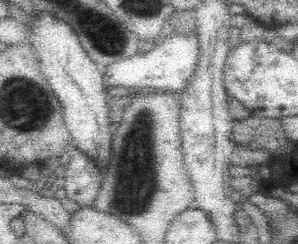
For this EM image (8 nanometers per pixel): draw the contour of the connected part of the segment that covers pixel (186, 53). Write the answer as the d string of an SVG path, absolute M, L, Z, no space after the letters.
M168 31L146 54L136 53L136 56L119 60L102 68L106 87L153 88L156 92L166 90L172 94L180 94L188 86L194 74L199 44L196 34L182 36L182 34Z

